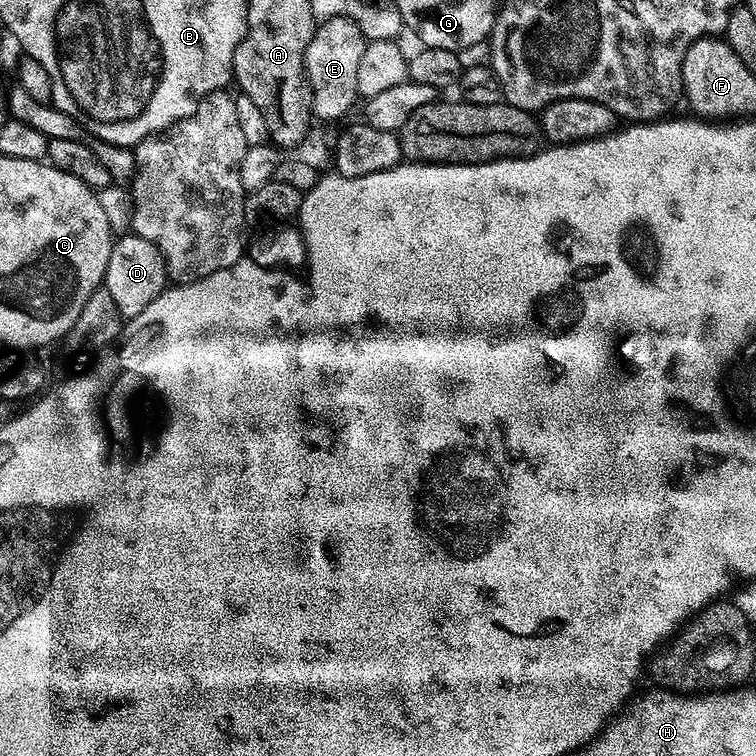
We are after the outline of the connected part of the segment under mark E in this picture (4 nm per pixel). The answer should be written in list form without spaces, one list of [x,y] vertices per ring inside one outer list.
[[[331,16],[317,27],[310,38],[310,46],[306,46],[304,55],[304,74],[308,78],[308,87],[312,93],[312,110],[317,121],[340,120],[358,100],[358,62],[362,62],[365,46],[364,35],[351,16]]]

